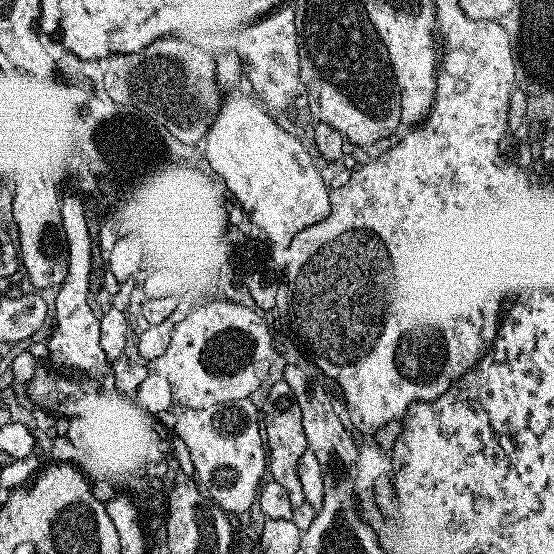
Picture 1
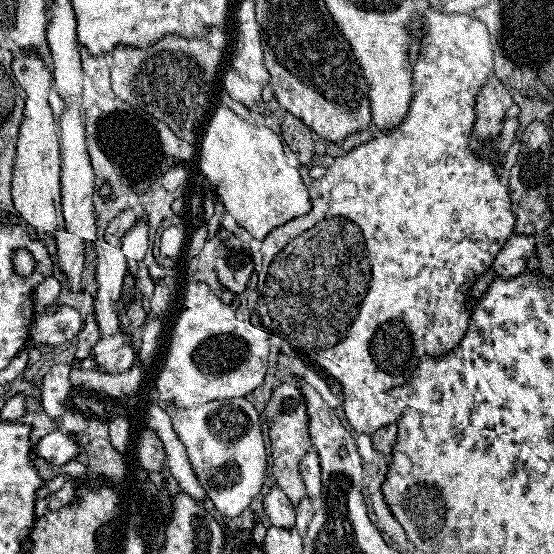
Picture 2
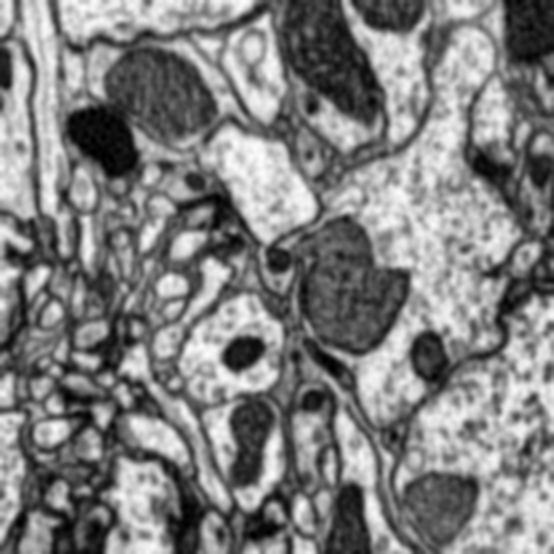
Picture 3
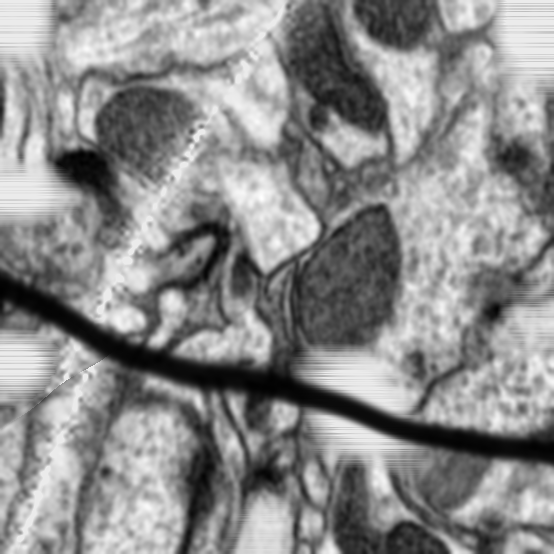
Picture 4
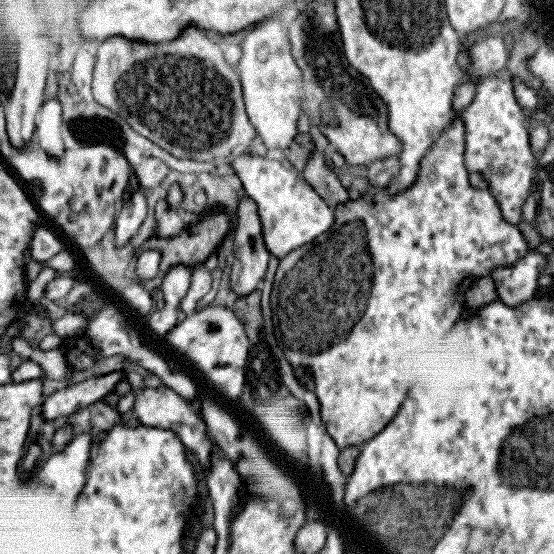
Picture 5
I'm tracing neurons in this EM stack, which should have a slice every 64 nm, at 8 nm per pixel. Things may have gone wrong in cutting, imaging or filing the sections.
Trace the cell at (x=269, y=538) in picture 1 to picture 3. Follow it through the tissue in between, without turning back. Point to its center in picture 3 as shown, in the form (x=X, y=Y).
(x=304, y=551)

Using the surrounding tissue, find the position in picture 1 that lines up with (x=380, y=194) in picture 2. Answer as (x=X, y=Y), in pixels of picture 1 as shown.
(x=404, y=202)

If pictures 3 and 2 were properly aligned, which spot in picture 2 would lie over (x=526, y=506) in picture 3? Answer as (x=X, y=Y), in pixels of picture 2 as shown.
(x=514, y=509)

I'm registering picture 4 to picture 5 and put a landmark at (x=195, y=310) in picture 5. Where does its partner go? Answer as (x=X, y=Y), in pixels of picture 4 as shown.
(x=188, y=332)

